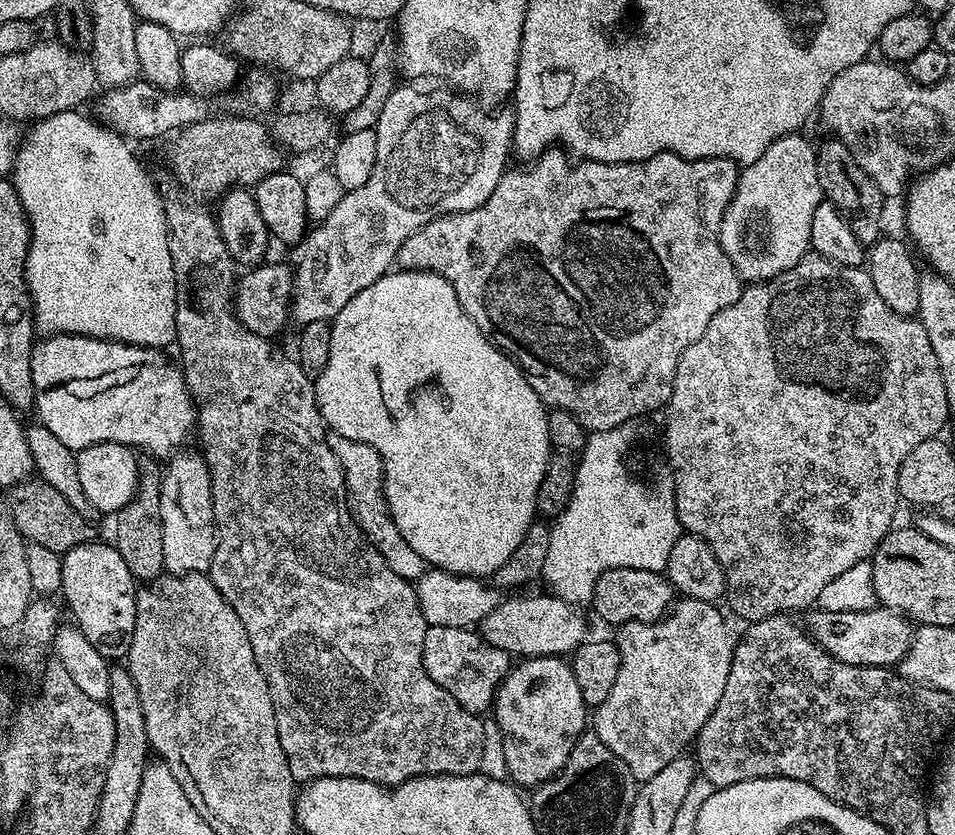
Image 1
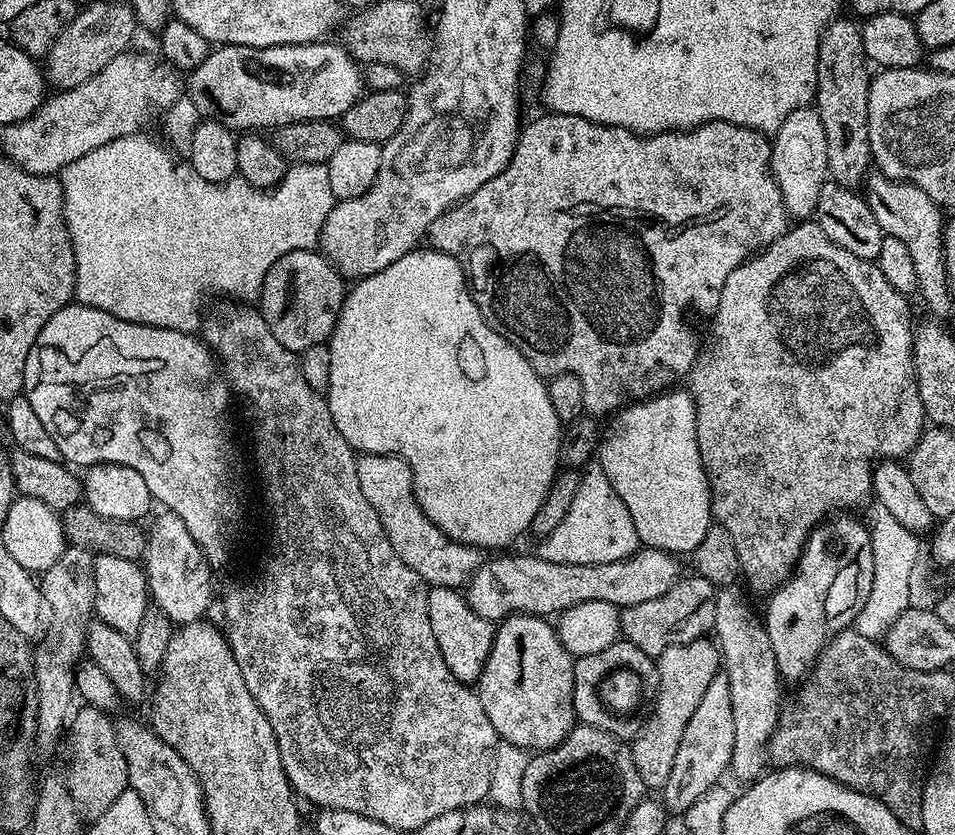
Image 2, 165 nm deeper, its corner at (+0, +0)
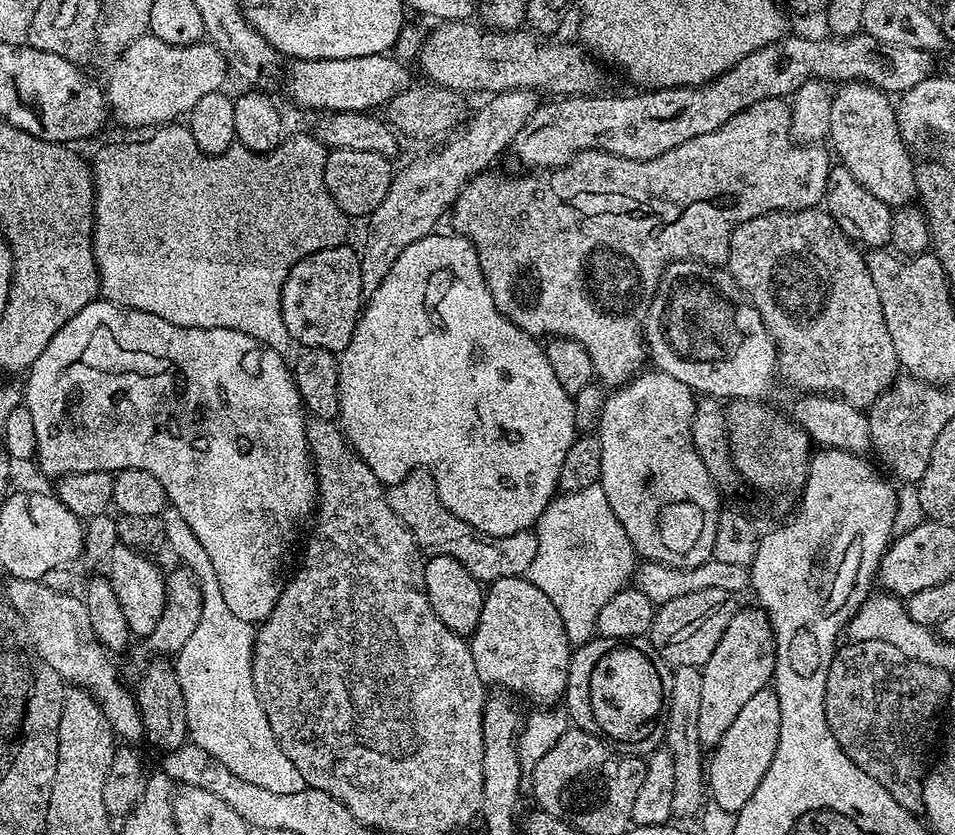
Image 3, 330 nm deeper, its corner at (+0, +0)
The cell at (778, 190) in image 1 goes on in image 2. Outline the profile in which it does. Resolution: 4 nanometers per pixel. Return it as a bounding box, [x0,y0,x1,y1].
[771,106,829,222]

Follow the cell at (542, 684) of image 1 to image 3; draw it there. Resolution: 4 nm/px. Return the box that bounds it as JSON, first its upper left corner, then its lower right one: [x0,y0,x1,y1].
[470,576,570,706]

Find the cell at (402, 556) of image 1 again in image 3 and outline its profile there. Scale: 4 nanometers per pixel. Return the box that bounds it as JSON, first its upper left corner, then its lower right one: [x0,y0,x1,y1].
[386,467,538,582]

